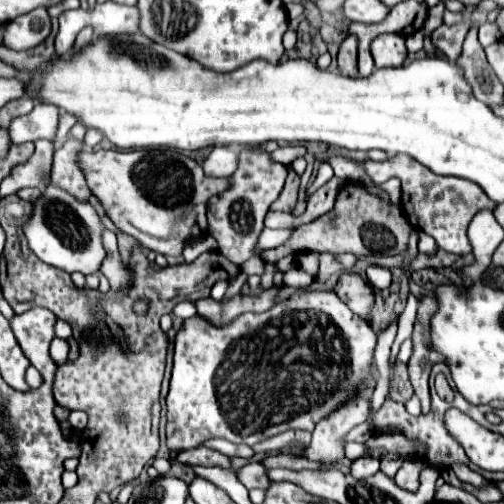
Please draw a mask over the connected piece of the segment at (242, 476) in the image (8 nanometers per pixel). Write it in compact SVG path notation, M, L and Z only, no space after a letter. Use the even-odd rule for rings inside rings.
M249 462L249 464L245 464L241 470L237 470L239 472L239 480L251 490L251 488L261 488L261 490L267 490L269 488L269 484L271 484L271 480L269 480L269 476L267 476L267 468L265 468L265 464L261 464L261 462Z

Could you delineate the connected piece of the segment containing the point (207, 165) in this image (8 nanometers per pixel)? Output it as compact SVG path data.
M215 146L213 152L205 158L203 170L207 176L231 176L239 166L239 154L233 146Z

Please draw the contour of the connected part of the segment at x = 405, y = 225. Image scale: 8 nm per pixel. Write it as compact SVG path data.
M343 186L335 208L319 216L317 220L297 228L291 238L273 250L263 252L265 262L277 262L289 254L295 252L329 252L329 254L355 254L355 256L397 256L407 250L409 232L413 228L409 222L405 222L405 216L401 214L399 206L383 204L377 196L369 194L363 186Z

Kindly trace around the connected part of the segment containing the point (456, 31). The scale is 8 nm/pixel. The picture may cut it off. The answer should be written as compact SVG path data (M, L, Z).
M463 20L459 24L453 24L453 26L447 26L447 24L441 24L435 32L433 32L433 44L443 50L443 54L449 58L449 60L457 60L461 56L461 50L463 50L463 42L465 42L465 36L467 32L471 30L471 20Z

